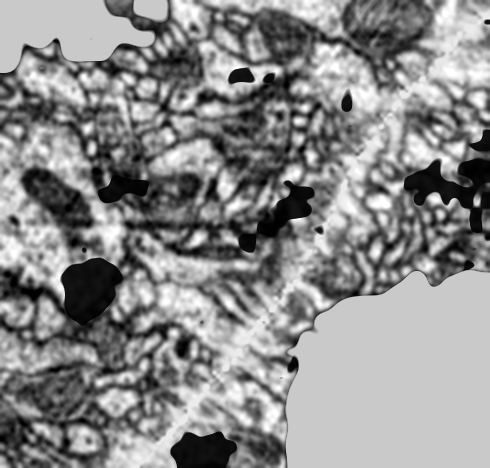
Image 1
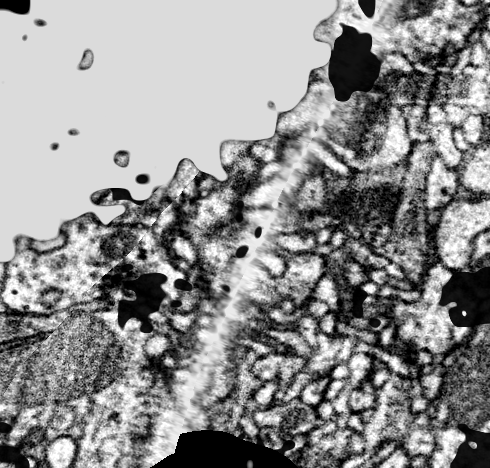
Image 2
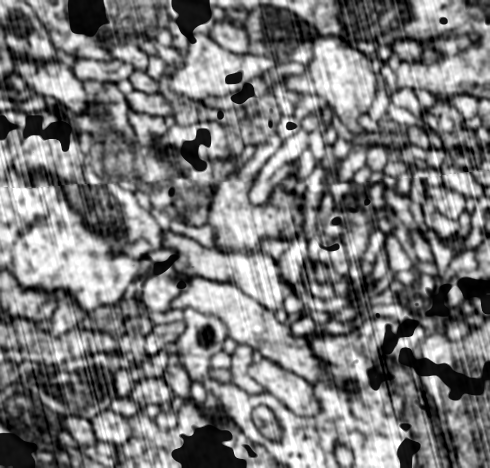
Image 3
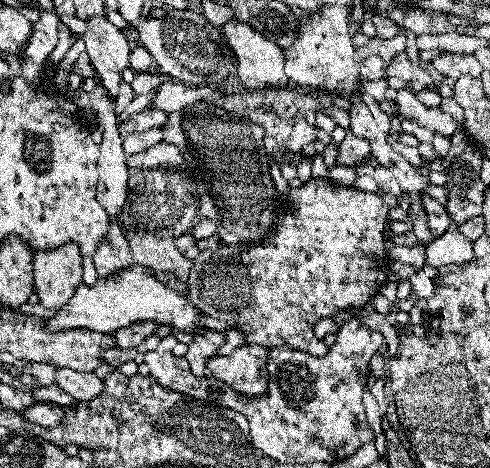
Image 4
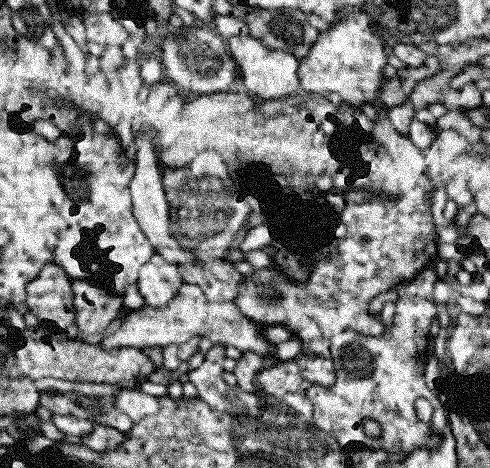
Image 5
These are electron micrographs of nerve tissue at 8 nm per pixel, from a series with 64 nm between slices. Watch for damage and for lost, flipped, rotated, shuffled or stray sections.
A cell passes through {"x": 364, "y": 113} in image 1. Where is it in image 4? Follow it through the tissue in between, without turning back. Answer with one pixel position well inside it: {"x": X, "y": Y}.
{"x": 330, "y": 55}

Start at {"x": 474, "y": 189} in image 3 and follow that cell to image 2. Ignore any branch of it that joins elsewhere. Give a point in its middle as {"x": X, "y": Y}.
{"x": 331, "y": 352}

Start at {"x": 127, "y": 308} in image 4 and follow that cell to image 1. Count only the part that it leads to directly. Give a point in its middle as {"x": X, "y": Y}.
{"x": 201, "y": 315}

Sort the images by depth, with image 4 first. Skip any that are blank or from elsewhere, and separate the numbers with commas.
4, 5, 2, 1, 3

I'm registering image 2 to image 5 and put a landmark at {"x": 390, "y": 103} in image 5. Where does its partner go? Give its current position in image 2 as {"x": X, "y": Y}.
{"x": 395, "y": 342}

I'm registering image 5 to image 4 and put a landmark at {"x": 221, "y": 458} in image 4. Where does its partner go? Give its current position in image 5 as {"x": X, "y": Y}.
{"x": 287, "y": 444}

